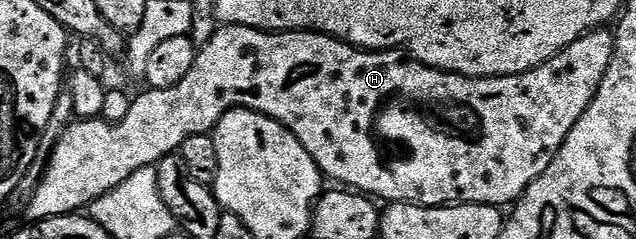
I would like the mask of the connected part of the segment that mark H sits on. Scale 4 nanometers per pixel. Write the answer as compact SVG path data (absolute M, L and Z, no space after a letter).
M220 25L216 33L205 46L198 49L194 59L194 67L190 67L186 79L182 83L174 83L174 87L165 89L148 89L139 98L133 100L130 107L130 115L126 119L115 123L103 119L93 119L90 121L73 120L71 125L66 127L66 131L58 139L58 143L52 149L47 158L48 166L44 169L44 178L41 176L37 180L35 189L32 190L28 201L28 221L41 221L47 217L57 217L67 213L75 213L83 210L85 207L98 197L102 197L112 189L118 187L130 176L134 175L140 168L150 168L160 164L163 157L171 157L179 150L180 144L190 135L199 133L211 134L216 128L218 119L226 115L232 109L249 109L255 113L266 115L274 119L291 131L306 147L308 154L314 159L314 163L319 167L321 174L328 177L332 183L339 183L352 191L359 191L373 199L379 199L384 203L395 203L401 201L407 205L450 205L453 203L463 203L465 205L495 205L497 207L511 206L520 200L524 193L550 167L554 155L562 147L566 135L582 119L586 107L594 99L602 79L612 62L612 56L616 50L616 39L613 30L608 27L592 29L588 33L581 35L570 47L558 51L554 59L542 63L525 73L510 75L509 77L463 77L457 73L443 73L440 69L432 69L428 65L413 59L407 52L399 49L382 49L379 51L369 51L367 49L357 49L355 45L348 44L347 41L340 41L336 37L330 37L326 33L317 33L315 31L265 31L262 29L251 29L245 25Z

